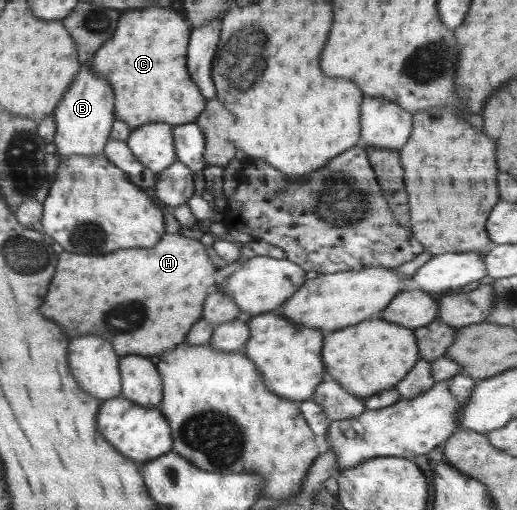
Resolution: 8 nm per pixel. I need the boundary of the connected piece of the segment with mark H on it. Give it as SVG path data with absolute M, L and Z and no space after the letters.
M165 232L162 235L162 239L156 245L152 245L152 248L120 248L120 250L110 252L106 256L86 256L86 254L80 256L80 254L62 252L60 254L60 276L56 276L56 284L52 284L52 296L48 296L48 304L44 304L44 316L48 316L50 320L58 320L58 314L60 314L60 324L62 324L62 328L68 328L68 336L70 338L82 336L84 330L88 334L100 334L102 338L106 338L108 342L114 344L113 350L116 351L116 355L119 358L128 355L138 355L148 358L154 354L159 356L164 351L175 348L178 344L184 342L191 326L201 318L204 300L214 291L214 284L216 284L214 274L216 274L216 270L217 267L211 262L210 257L208 257L206 245L200 243L198 239L192 239L191 236L185 237L183 232L176 234Z

